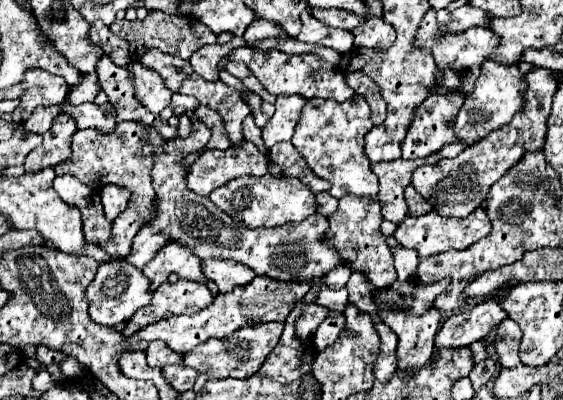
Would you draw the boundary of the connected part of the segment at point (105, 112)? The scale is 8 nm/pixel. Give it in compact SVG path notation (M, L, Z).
M64 100L62 104L62 112L70 114L76 120L76 126L82 128L100 128L102 132L110 132L114 128L114 120L116 120L116 112L112 110L110 104L104 106L96 106L92 102L74 106L68 100Z

